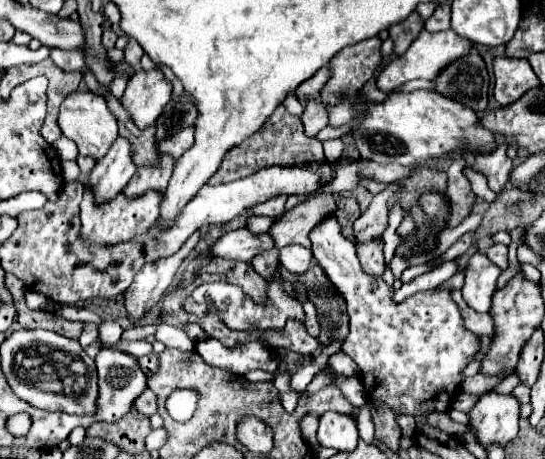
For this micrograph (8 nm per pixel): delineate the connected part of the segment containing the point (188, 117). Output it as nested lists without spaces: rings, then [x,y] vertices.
[[[183,93],[179,99],[171,99],[167,103],[167,109],[159,115],[159,121],[155,123],[157,133],[155,133],[155,149],[159,153],[159,141],[173,137],[185,127],[195,125],[197,121],[197,105],[191,93]]]

